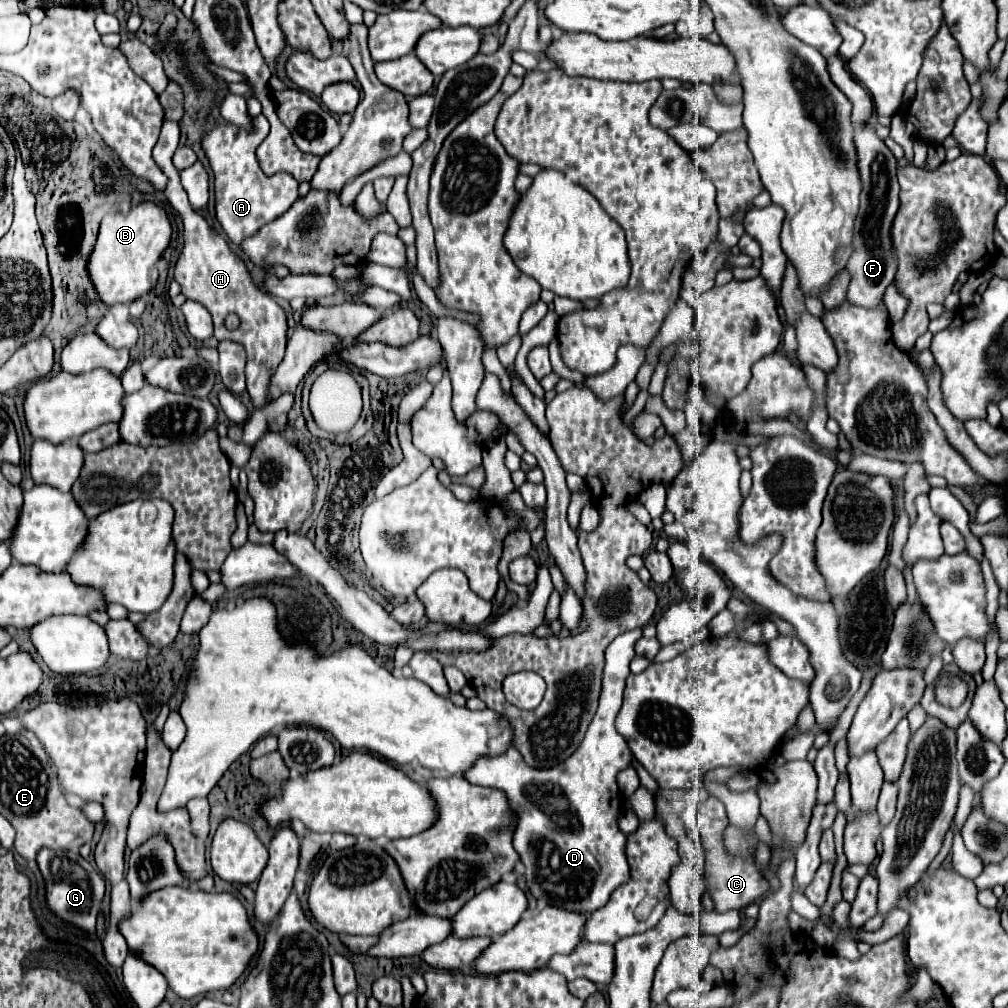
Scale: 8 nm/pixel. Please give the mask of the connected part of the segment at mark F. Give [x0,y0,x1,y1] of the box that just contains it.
[846,127,898,309]

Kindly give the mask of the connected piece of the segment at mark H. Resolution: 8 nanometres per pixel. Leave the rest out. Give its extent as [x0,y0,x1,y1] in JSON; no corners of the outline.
[154,121,288,409]

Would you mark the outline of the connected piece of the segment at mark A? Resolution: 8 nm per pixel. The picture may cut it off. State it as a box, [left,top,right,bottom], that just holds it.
[202,115,298,243]

